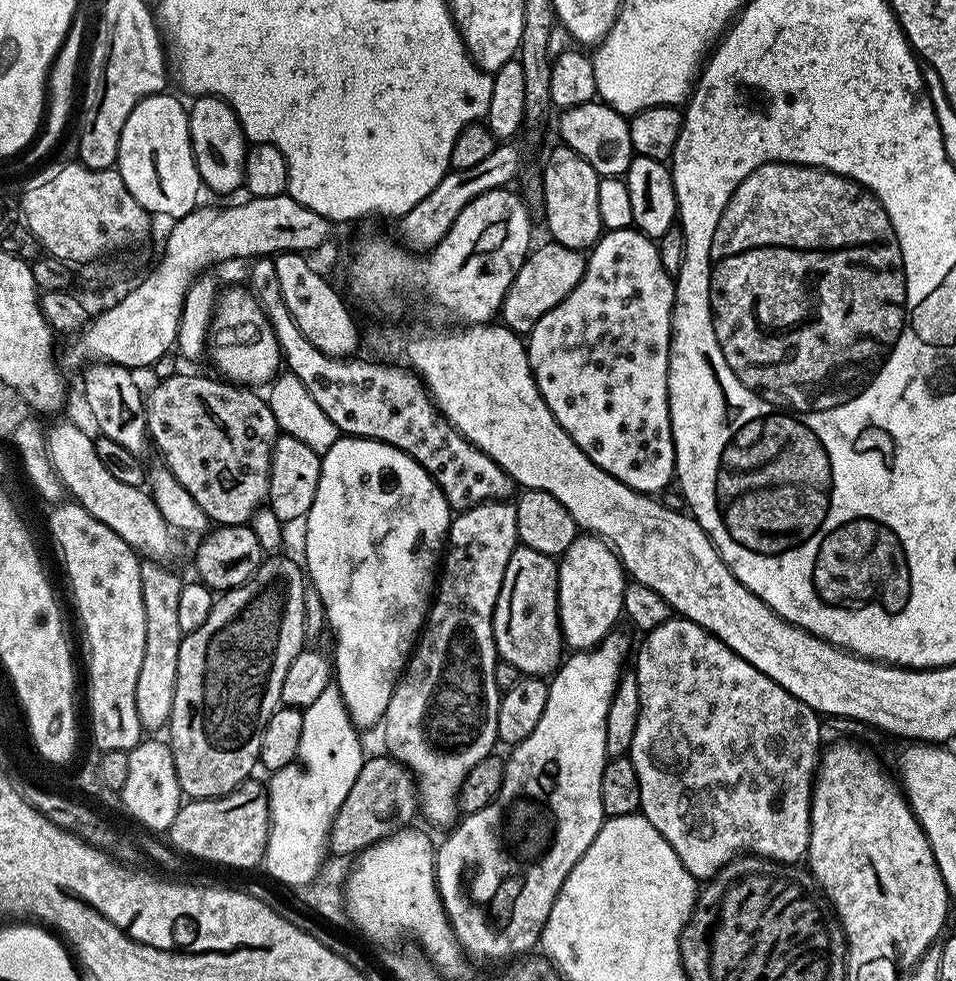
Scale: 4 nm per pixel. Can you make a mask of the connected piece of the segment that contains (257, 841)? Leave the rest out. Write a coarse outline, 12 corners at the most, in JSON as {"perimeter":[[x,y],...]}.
{"perimeter":[[267,787],[181,803],[166,836],[185,857],[252,868],[271,825]]}

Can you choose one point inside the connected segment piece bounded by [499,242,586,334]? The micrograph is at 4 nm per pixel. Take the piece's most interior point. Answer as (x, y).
(548, 274)

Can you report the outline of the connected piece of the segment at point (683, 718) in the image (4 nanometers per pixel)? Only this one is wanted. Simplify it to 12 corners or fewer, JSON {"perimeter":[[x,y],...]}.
{"perimeter":[[697,623],[634,656],[640,812],[799,865],[821,717]]}

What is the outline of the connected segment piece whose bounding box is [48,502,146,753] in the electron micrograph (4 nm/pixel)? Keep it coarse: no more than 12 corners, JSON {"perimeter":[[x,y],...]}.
{"perimeter":[[81,504],[48,516],[88,643],[100,752],[142,739],[141,557]]}

